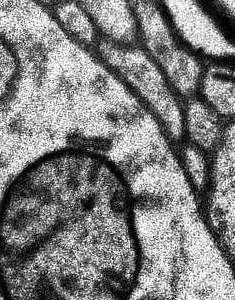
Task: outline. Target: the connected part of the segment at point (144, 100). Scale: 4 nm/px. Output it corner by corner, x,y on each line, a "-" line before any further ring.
104,41
98,51
97,58
106,69
111,71
114,77
119,79
122,85
127,87
130,93
134,94
135,100
142,104
144,110
151,113
152,118
157,120
157,124
167,133
167,137
172,143
179,144
186,139
185,112
187,107
184,99
173,88
173,84
169,84
165,72
161,72
157,60
153,60
149,51
142,48
118,46
115,42

